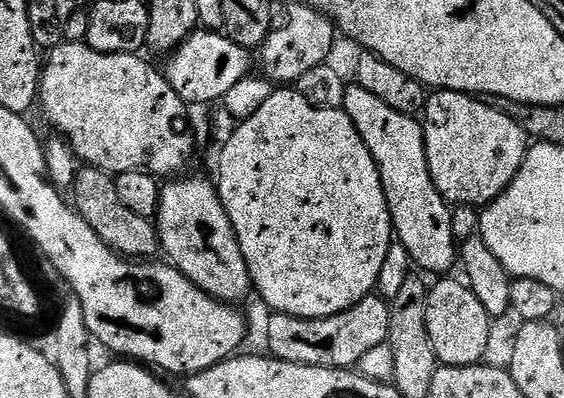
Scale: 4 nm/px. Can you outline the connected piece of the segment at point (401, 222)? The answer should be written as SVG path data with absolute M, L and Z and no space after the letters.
M357 86L347 87L341 107L352 118L364 146L380 170L384 198L394 224L397 243L403 244L415 269L450 274L460 260L460 248L452 230L452 208L432 182L421 119L392 110L376 94Z

